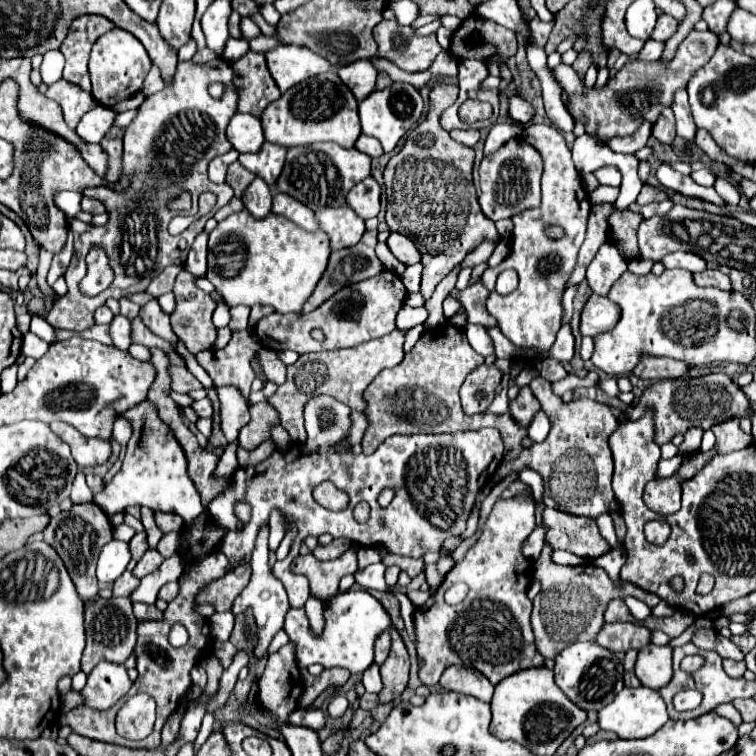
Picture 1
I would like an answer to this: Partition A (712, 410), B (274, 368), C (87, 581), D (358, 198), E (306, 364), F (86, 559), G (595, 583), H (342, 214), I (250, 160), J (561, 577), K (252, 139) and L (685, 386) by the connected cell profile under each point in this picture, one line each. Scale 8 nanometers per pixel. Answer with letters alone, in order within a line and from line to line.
A L
B
C F
D
E
G J
H
I
K

